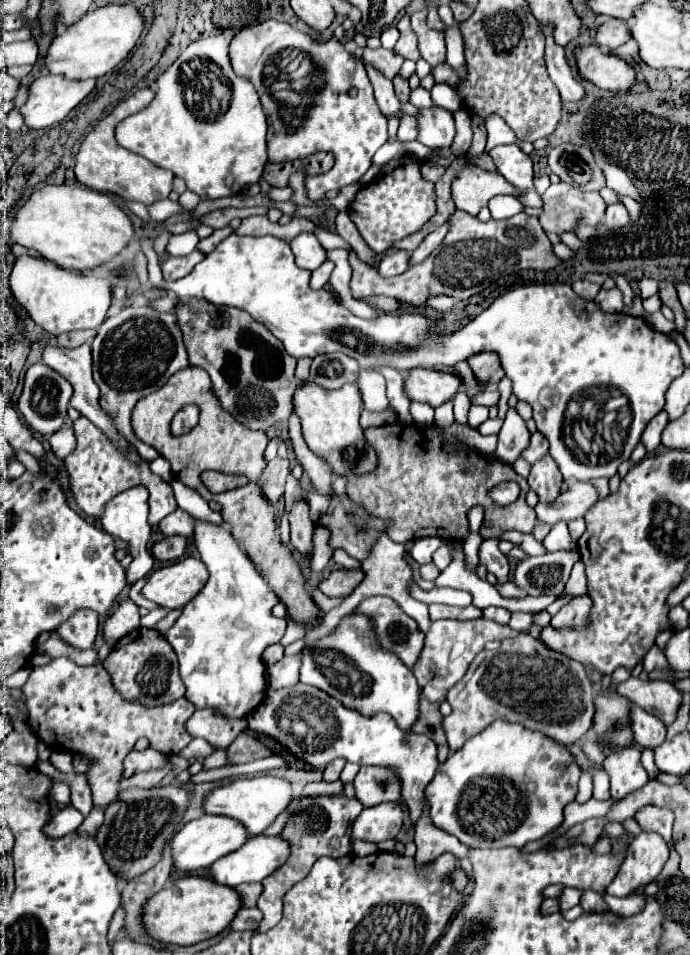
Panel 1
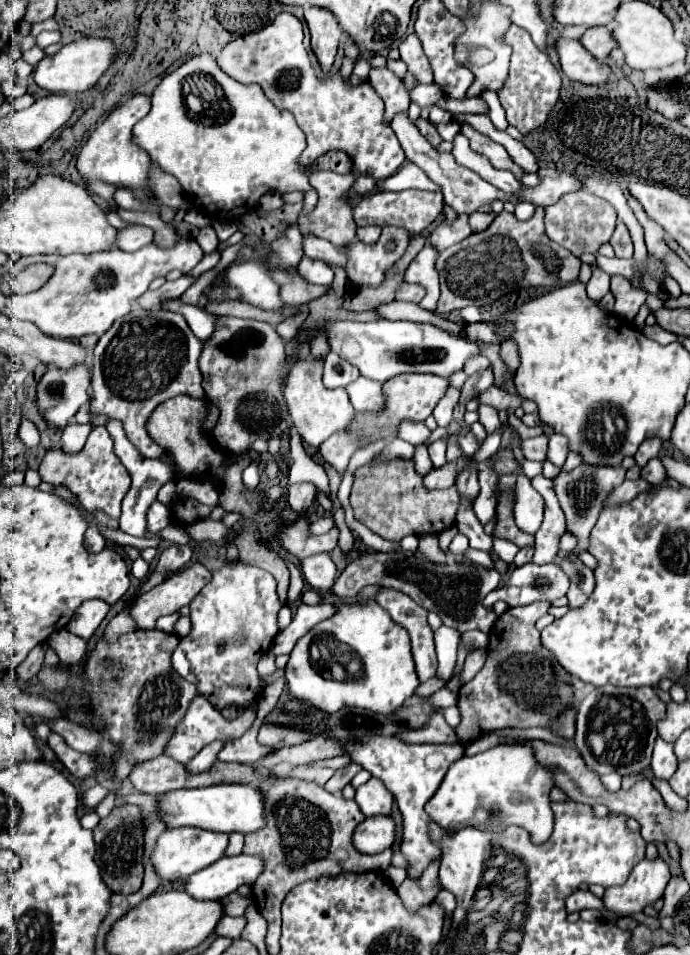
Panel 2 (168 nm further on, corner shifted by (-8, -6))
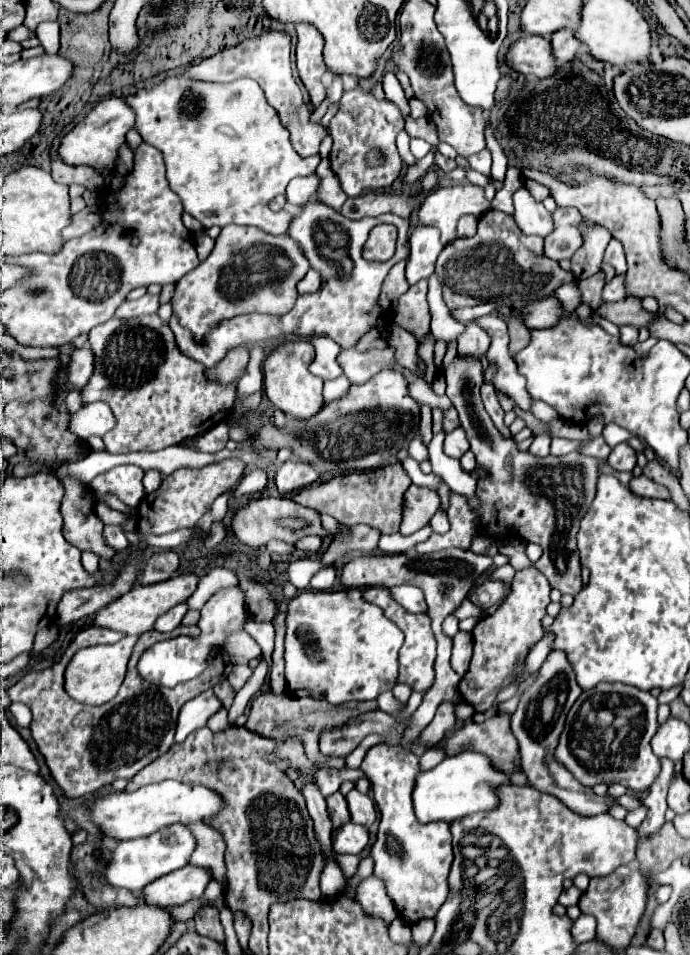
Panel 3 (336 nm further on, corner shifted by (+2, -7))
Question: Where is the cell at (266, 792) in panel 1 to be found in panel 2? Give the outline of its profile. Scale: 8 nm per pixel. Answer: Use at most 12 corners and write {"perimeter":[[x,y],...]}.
{"perimeter":[[242,783],[164,793],[168,827],[256,833],[264,793]]}

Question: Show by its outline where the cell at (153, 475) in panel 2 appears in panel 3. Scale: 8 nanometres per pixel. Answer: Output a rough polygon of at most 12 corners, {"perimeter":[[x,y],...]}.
{"perimeter":[[104,526],[104,540],[114,550],[126,550],[120,526]]}

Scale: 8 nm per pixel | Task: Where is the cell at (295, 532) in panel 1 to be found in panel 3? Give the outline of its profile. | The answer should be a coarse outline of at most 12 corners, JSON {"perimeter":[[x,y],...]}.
{"perimeter":[[288,460],[274,480],[282,494],[316,482],[312,464]]}

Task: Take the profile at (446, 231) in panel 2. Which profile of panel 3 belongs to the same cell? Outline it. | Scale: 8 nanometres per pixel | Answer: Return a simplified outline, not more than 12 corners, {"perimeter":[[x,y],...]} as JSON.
{"perimeter":[[474,184],[436,188],[422,198],[418,218],[436,226],[442,244],[458,238],[464,214],[490,210]]}

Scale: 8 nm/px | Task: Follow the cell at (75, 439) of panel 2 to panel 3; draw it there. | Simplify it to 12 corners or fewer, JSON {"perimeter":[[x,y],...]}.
{"perimeter":[[106,402],[84,404],[70,430],[88,440],[104,436],[116,420]]}

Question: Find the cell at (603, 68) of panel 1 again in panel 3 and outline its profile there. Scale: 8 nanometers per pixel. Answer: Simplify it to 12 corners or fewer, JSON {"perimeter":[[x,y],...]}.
{"perimeter":[[522,36],[506,52],[506,64],[524,76],[556,72],[550,40]]}

